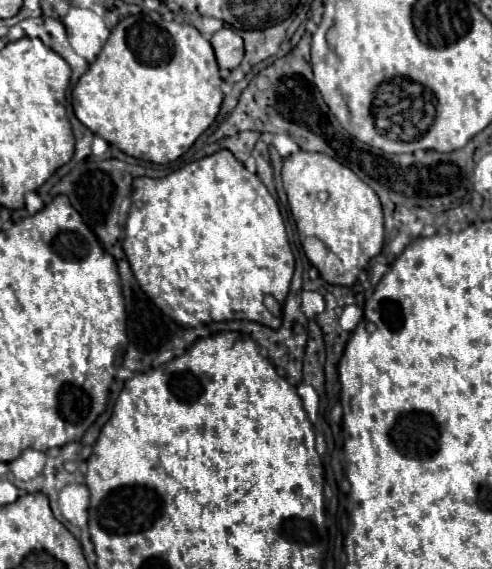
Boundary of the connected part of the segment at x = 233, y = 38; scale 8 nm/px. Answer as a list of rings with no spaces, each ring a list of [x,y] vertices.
[[[222,27],[220,31],[216,31],[210,39],[214,53],[216,53],[216,61],[220,69],[234,69],[240,65],[242,57],[244,57],[244,45],[242,45],[242,37],[230,29],[230,27]]]

